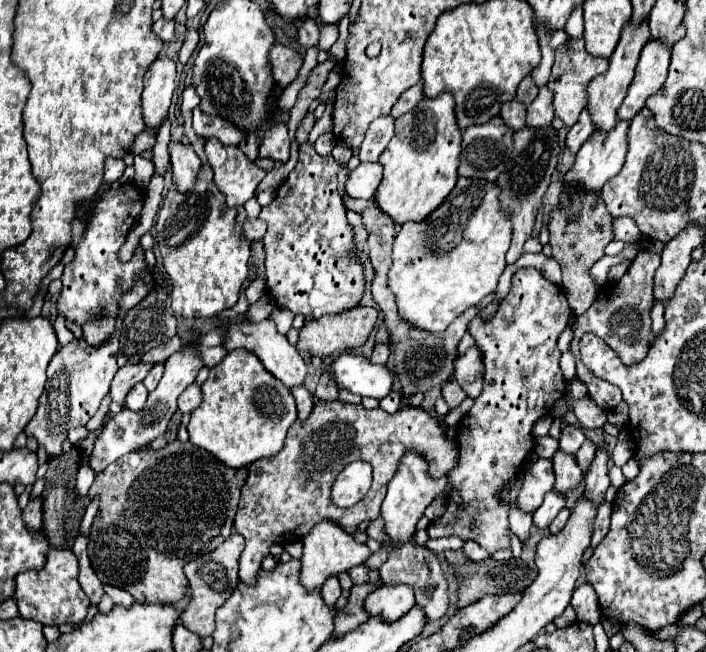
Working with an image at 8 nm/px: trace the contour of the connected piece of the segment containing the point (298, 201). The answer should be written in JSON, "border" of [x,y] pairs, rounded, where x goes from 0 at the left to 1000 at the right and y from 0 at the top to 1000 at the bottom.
{"border":[[[435,216],[424,222],[424,247],[409,271],[395,284],[384,314],[370,321],[367,336],[373,336],[381,348],[373,363],[375,373],[375,416],[378,416],[378,443],[381,452],[392,462],[392,468],[412,474],[415,480],[443,483],[446,489],[463,480],[483,480],[508,468],[514,456],[514,410],[508,403],[506,385],[497,379],[500,354],[489,333],[489,317],[483,299],[477,293],[477,262],[483,250],[472,244],[472,238],[452,238],[443,222]]]}

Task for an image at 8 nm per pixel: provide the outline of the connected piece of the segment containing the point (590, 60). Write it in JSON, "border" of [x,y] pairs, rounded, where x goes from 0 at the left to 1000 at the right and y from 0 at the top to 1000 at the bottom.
{"border":[[[803,60],[789,78],[786,78],[786,97],[783,97],[783,109],[780,109],[780,118],[778,118],[778,127],[775,133],[786,143],[786,152],[783,152],[783,164],[786,164],[786,173],[797,183],[797,189],[803,195],[814,192],[817,183],[820,183],[820,173],[829,167],[831,161],[831,130],[840,118],[857,112],[863,106],[863,94],[854,90],[854,87],[837,87],[831,78],[829,78],[829,69],[826,69],[826,60]]]}

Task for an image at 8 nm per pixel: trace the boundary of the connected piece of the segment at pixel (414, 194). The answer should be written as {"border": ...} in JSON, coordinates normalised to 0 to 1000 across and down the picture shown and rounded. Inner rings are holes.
{"border":[[[625,143],[619,152],[593,155],[588,167],[559,186],[559,207],[537,241],[545,265],[528,302],[534,317],[554,333],[559,345],[602,339],[644,287],[650,235],[653,201],[644,189],[644,155],[639,143]]]}

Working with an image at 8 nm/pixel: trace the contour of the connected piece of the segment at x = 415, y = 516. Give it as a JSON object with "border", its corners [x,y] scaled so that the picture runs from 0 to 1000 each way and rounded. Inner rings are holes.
{"border":[[[576,692],[571,701],[568,701],[568,710],[565,710],[565,719],[559,725],[559,732],[554,735],[551,741],[551,750],[548,750],[548,762],[540,775],[540,793],[545,796],[545,811],[554,824],[554,833],[540,833],[545,836],[551,845],[554,845],[554,836],[557,833],[565,833],[565,830],[576,830],[585,817],[588,817],[588,802],[599,793],[599,784],[610,775],[613,765],[619,762],[633,762],[636,759],[636,738],[633,732],[622,732],[622,735],[613,735],[608,732],[605,725],[605,704],[599,701],[599,695],[588,695],[588,692]]]}

